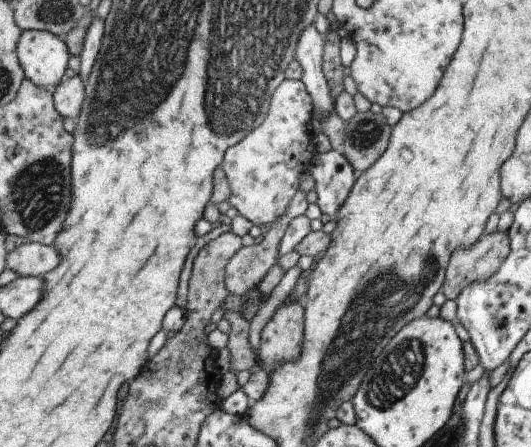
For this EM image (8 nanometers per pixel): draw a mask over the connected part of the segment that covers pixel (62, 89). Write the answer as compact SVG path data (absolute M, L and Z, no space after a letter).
M79 76L61 78L51 92L56 113L63 118L71 118L75 121L84 99L84 84Z

